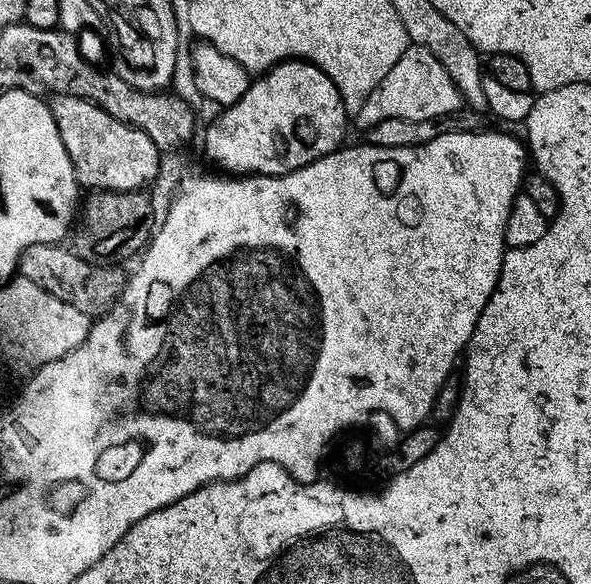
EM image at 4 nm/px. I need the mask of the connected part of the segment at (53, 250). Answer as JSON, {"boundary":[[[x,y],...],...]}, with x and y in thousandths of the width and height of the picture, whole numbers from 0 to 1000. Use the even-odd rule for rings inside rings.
{"boundary":[[[102,416],[44,423],[44,430],[37,430],[30,455],[32,473],[51,478],[51,485],[64,485],[64,491],[91,505],[91,512],[105,512],[105,519],[118,519],[132,533],[139,533],[139,539],[157,546],[181,536],[184,526],[203,509],[213,479],[213,467],[206,462],[208,459],[203,457],[146,450],[124,433],[120,425]]]}

